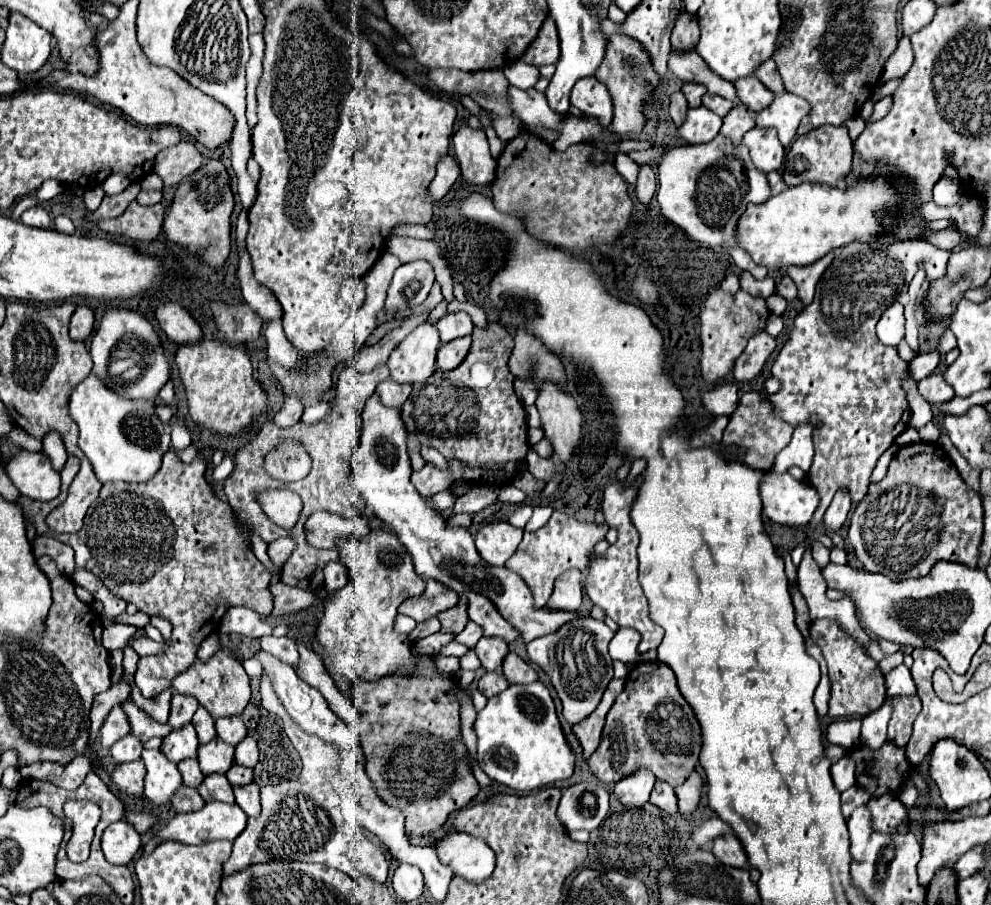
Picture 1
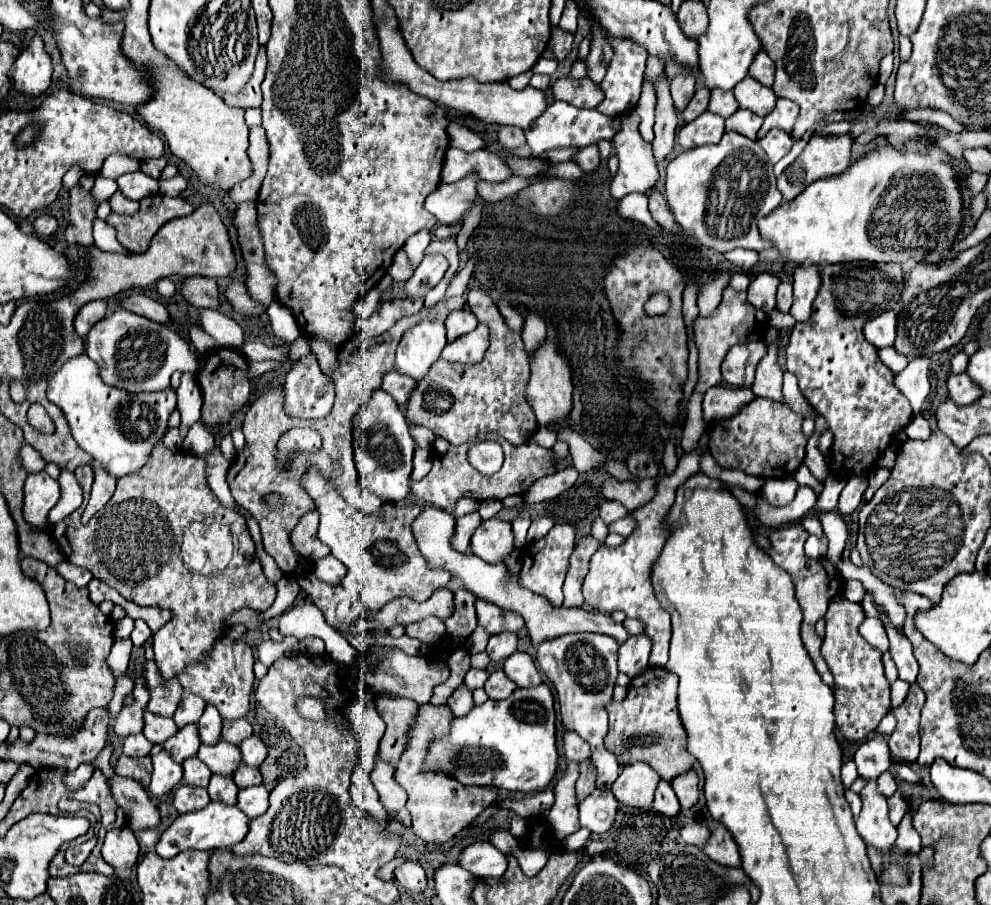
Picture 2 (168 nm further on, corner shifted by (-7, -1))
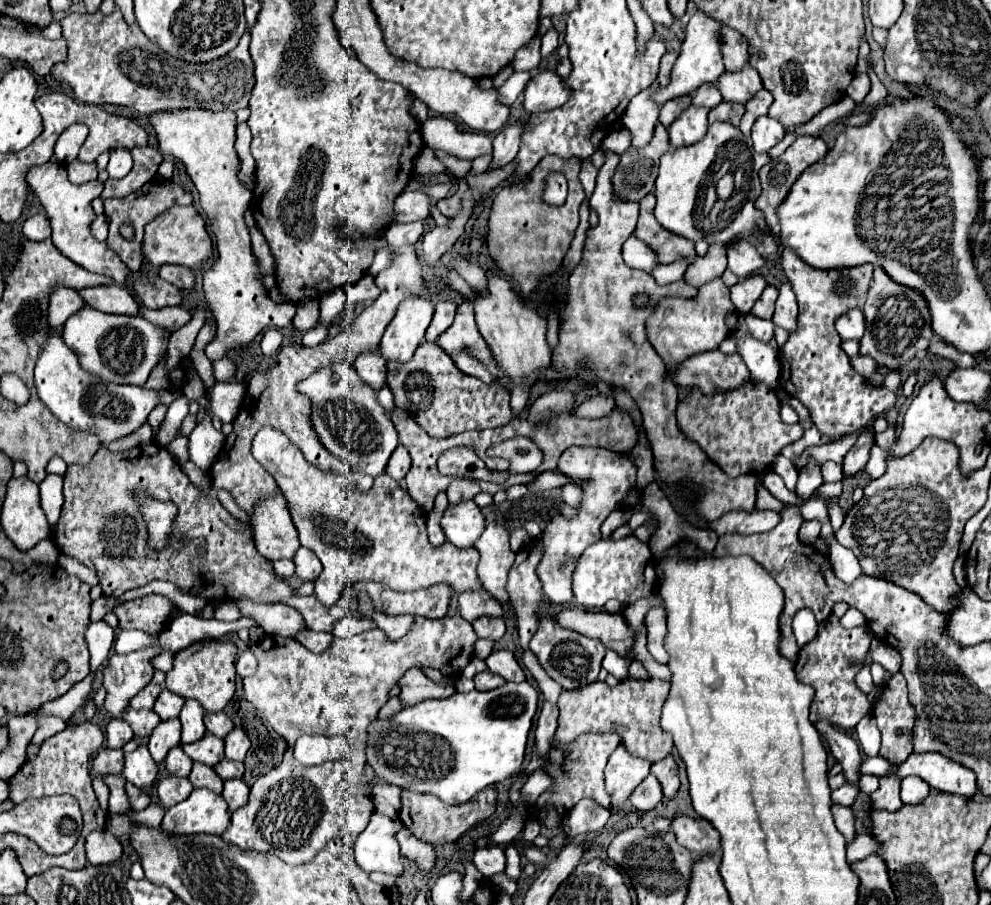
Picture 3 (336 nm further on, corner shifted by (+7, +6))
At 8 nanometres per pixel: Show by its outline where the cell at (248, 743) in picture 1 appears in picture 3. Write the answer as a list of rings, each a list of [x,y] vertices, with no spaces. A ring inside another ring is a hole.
[[[234,728],[224,738],[224,742],[226,742],[226,758],[240,760],[240,762],[246,758],[246,754],[250,750],[250,740],[248,740],[248,736],[240,728]]]

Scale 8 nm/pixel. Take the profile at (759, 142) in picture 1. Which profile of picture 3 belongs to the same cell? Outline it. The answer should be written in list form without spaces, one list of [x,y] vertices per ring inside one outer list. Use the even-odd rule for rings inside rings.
[[[770,116],[758,118],[752,126],[754,150],[756,152],[768,152],[770,148],[774,148],[784,138],[784,134],[786,134],[786,130],[782,124],[778,124],[778,120],[774,120]]]

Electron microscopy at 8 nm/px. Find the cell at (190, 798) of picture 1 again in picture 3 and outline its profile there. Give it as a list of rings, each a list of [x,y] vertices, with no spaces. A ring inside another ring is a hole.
[[[168,776],[162,782],[158,782],[158,798],[162,802],[164,808],[170,808],[182,800],[186,800],[190,796],[190,792],[194,790],[188,778],[180,778],[180,776]]]

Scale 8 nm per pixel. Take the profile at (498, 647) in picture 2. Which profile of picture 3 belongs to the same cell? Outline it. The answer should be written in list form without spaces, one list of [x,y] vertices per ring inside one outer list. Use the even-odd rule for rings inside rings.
[[[486,616],[474,620],[472,626],[478,638],[488,638],[488,640],[500,640],[506,630],[502,618],[486,618]]]

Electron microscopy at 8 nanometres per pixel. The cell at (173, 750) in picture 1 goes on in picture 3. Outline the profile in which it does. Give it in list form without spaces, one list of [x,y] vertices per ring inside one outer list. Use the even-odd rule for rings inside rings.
[[[178,718],[160,722],[154,728],[154,732],[150,734],[150,742],[148,742],[148,750],[150,750],[152,758],[156,762],[162,762],[166,758],[168,750],[180,744],[180,734],[182,734],[182,724]]]

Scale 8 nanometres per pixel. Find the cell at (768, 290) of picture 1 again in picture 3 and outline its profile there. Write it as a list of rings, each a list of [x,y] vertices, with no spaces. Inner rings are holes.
[[[752,274],[748,278],[742,278],[730,288],[730,298],[738,312],[746,314],[754,306],[754,302],[760,298],[762,290],[766,288],[766,280],[760,274]]]

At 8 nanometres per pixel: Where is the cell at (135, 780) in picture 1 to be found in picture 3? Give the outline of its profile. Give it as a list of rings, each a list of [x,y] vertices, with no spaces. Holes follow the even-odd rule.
[[[112,748],[98,750],[94,760],[92,760],[92,770],[100,776],[122,774],[122,770],[124,770],[124,752],[122,750],[112,750]]]

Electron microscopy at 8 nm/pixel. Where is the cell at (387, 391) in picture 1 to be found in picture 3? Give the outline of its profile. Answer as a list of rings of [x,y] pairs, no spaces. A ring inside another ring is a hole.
[[[362,354],[358,356],[356,360],[356,370],[358,370],[358,376],[370,384],[376,392],[380,392],[384,386],[386,386],[386,374],[388,374],[388,368],[386,368],[386,360],[380,356],[380,354]]]

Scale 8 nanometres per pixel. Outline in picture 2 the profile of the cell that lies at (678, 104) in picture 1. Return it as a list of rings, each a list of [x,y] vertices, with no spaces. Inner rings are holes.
[[[692,71],[676,75],[670,83],[670,93],[672,93],[672,99],[674,99],[676,111],[682,113],[684,107],[690,103],[692,95],[696,93],[696,75]]]

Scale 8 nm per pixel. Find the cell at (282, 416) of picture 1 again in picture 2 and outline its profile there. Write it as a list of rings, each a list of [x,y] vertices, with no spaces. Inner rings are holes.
[[[314,353],[296,361],[286,375],[286,413],[300,419],[324,419],[334,403],[334,385],[320,371]]]

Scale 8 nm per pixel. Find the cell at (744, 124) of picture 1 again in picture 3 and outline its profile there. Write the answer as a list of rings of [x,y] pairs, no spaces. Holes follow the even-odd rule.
[[[720,102],[716,108],[710,110],[708,120],[710,122],[730,122],[734,126],[740,124],[740,118],[744,116],[744,106],[742,104],[730,104],[730,102]]]

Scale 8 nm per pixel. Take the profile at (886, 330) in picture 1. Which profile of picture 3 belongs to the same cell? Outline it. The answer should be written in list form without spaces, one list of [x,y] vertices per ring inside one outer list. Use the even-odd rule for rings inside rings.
[[[854,308],[854,310],[846,312],[842,318],[838,318],[836,328],[838,328],[838,334],[842,336],[842,340],[852,340],[852,338],[860,340],[866,330],[866,320],[864,320],[862,310]]]

